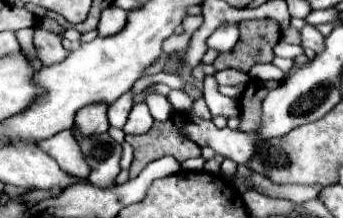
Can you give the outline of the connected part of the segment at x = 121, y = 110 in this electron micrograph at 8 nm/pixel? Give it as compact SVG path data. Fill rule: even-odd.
M127 92L127 94L123 94L119 100L115 100L115 102L109 106L109 110L107 110L109 126L113 126L113 128L123 128L131 106L133 106L133 94L131 94L131 92Z

